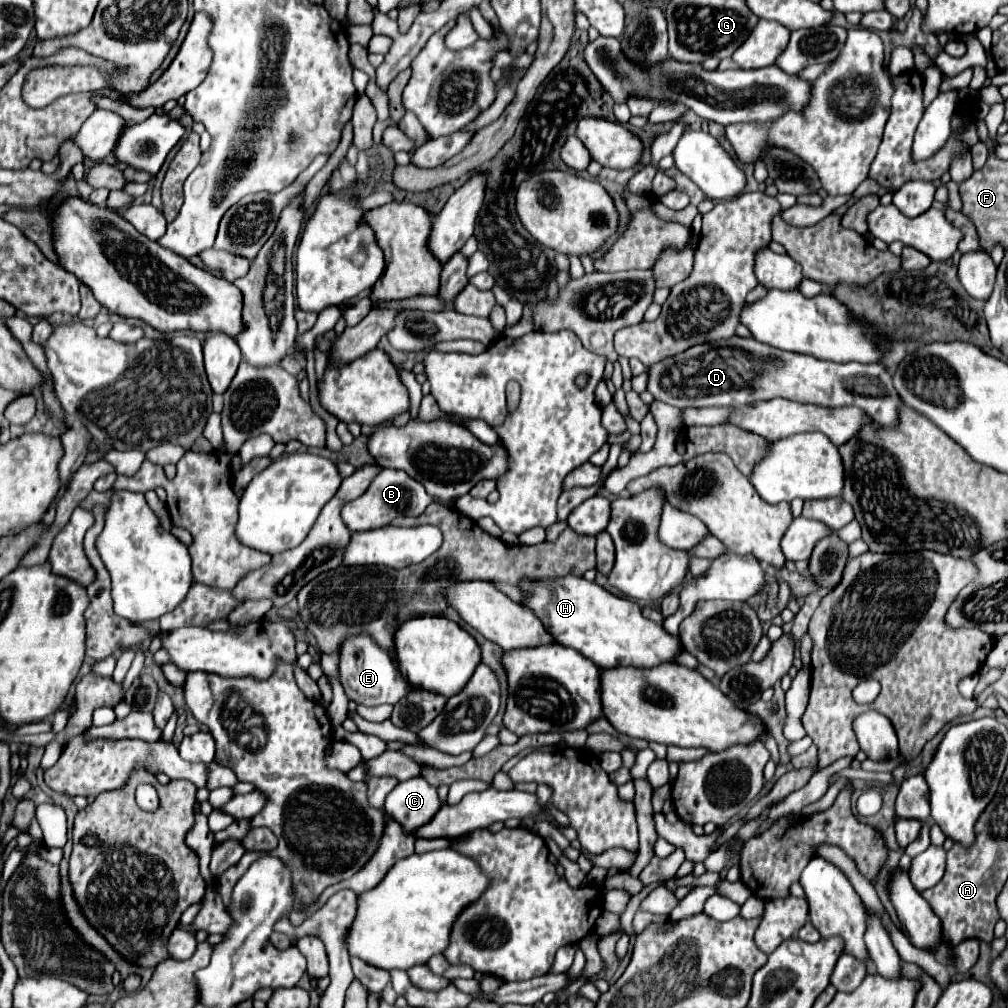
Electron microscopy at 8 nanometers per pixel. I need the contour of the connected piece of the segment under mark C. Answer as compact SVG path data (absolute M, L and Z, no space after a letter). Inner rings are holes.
M411 777L399 783L385 801L385 813L403 821L407 831L415 831L419 825L425 825L435 811L439 811L441 799L437 789L431 787L423 777Z

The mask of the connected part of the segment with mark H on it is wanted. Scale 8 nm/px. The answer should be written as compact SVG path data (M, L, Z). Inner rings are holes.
M561 577L559 581L543 581L543 585L523 581L521 589L531 595L523 601L523 605L535 611L535 615L547 625L547 631L561 645L591 659L601 671L629 665L647 669L661 663L675 663L683 653L681 639L667 633L663 625L643 617L641 607L635 601L621 599L587 579Z

